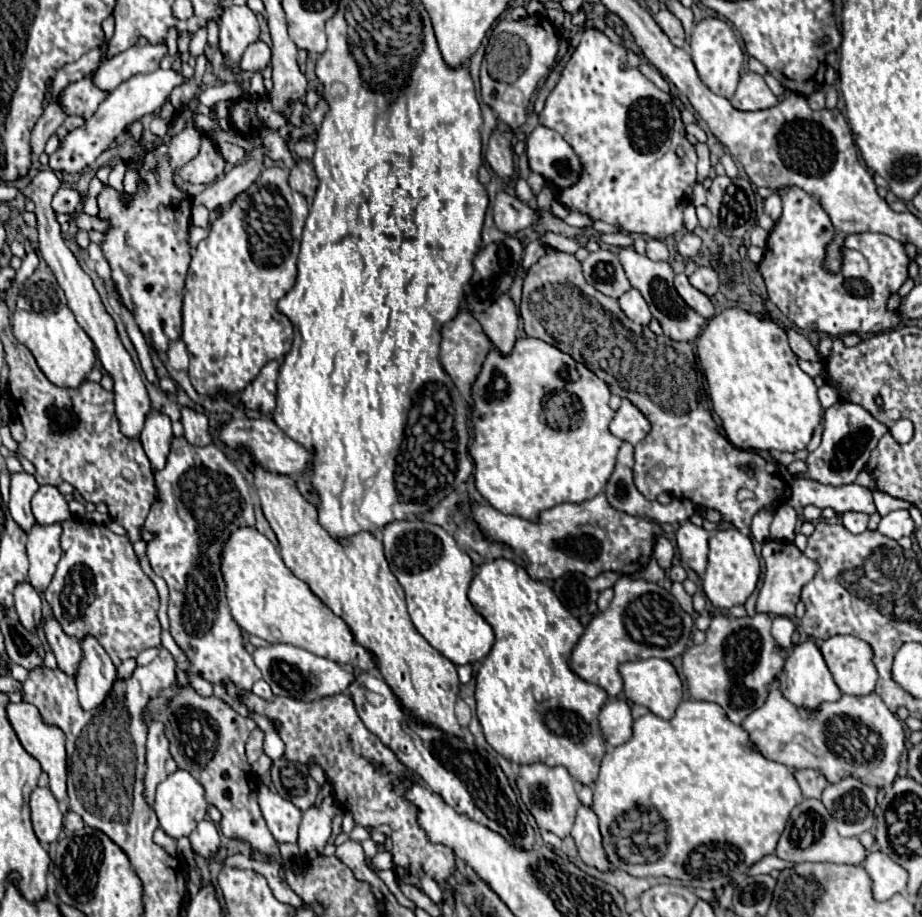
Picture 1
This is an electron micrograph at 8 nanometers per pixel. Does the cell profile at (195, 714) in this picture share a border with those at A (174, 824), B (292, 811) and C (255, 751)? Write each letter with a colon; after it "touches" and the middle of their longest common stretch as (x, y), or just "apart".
A: touches (198, 781)
B: touches (264, 816)
C: touches (245, 747)

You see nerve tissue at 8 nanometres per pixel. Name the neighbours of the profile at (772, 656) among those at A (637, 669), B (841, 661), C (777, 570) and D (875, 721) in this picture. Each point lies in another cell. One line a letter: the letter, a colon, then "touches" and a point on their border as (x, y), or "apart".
A: touches (683, 680)
B: apart
C: touches (764, 613)
D: touches (759, 705)

